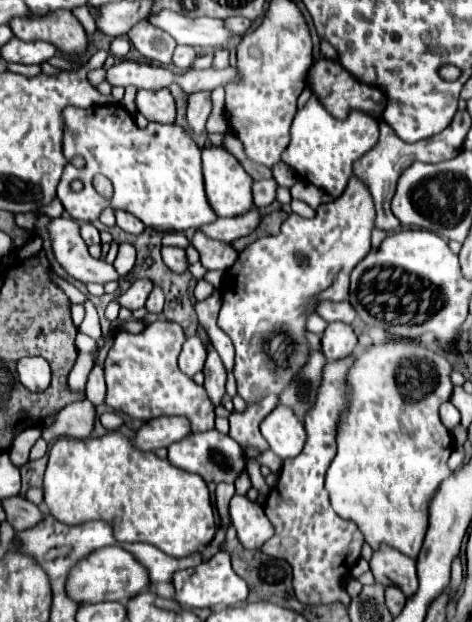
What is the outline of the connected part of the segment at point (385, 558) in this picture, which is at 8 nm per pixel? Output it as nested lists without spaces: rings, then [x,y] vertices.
[[[382,546],[374,552],[370,560],[370,570],[376,582],[384,586],[400,586],[406,598],[412,598],[418,590],[416,562],[390,546]]]

